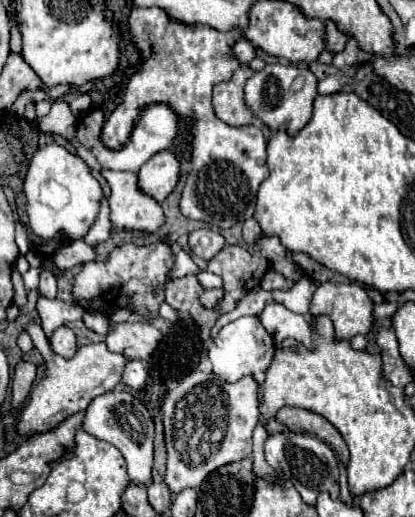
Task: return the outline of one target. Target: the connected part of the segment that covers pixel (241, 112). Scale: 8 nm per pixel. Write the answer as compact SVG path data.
M244 64L232 74L230 80L214 86L214 112L222 122L230 126L244 126L258 120L244 100L244 84L250 76L254 76L254 70Z

